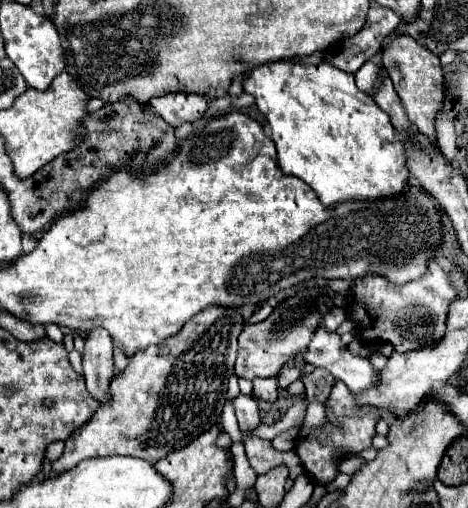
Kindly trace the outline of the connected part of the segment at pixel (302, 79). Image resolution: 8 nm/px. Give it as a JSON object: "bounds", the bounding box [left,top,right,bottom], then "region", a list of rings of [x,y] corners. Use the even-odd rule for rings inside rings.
{"bounds":[243,60,409,206],"region":[[[281,60],[253,68],[243,82],[243,88],[255,96],[261,114],[271,124],[281,170],[309,184],[323,206],[335,206],[349,200],[387,200],[407,190],[409,170],[405,166],[405,144],[397,140],[389,114],[355,86],[353,74],[345,74],[327,62],[305,66],[291,60]]]}

